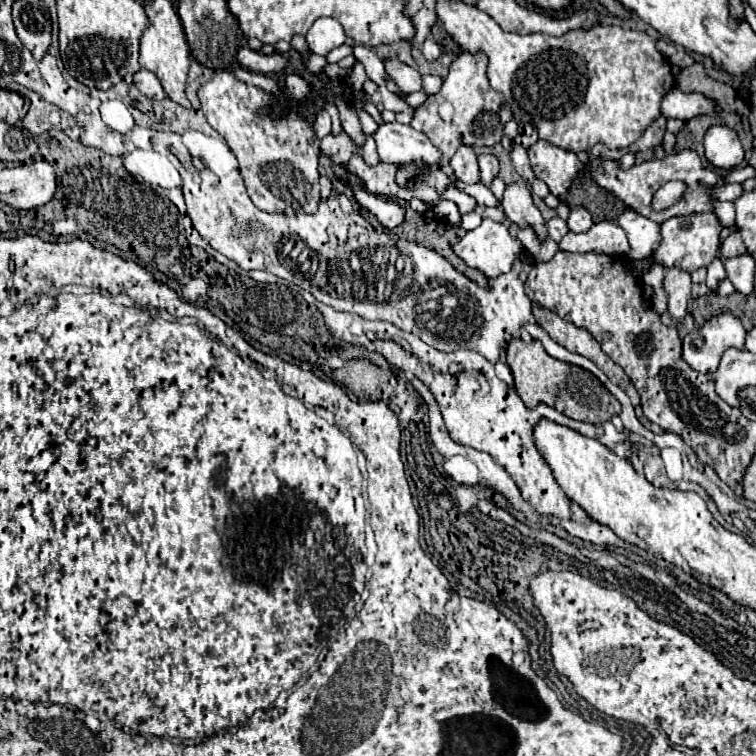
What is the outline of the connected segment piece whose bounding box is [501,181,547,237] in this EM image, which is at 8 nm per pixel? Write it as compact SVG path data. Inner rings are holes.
M523 181L511 183L505 187L505 195L501 199L505 215L521 227L531 227L539 237L545 237L545 221L541 211L535 207L531 199L531 191Z

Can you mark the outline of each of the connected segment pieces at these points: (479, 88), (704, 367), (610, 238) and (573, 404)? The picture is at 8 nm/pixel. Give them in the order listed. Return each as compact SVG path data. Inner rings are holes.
M461 51L453 61L449 75L439 93L431 95L413 113L411 127L423 131L429 141L443 153L441 165L447 165L459 145L495 145L501 141L503 125L511 119L511 109L505 97L489 85L487 79L487 55L483 51Z
M721 313L683 337L683 359L699 373L713 373L725 349L743 349L745 335L747 331L735 315Z
M601 221L595 223L589 231L585 233L567 233L565 239L559 241L561 251L571 251L571 253L603 253L603 255L627 255L629 243L625 231L611 223L611 221Z
M513 337L507 343L507 365L511 367L517 395L523 399L523 403L529 409L537 407L539 403L547 403L549 407L555 407L557 411L561 411L571 419L595 423L595 425L609 421L613 415L621 411L621 403L613 399L607 387L593 373L577 365L553 359L551 355L545 353L543 345L537 339L533 339L531 343L525 343L523 339Z

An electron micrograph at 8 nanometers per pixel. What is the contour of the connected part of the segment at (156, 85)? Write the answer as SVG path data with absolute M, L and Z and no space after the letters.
M141 69L135 73L135 79L133 79L133 85L149 99L165 99L165 91L161 87L161 81L157 79L157 75L153 75L151 71L147 69Z

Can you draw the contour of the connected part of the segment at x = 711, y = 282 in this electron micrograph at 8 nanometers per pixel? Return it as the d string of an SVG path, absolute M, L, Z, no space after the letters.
M715 259L709 267L707 267L707 287L709 289L717 289L717 283L725 277L725 269L723 269L723 263L721 259Z

